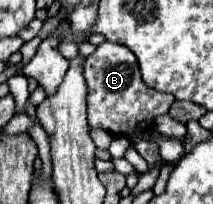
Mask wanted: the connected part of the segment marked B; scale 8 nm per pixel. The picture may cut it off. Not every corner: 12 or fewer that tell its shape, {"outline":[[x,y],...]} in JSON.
{"outline":[[135,54],[87,56],[87,120],[115,136],[151,132],[175,102],[145,86]]}

